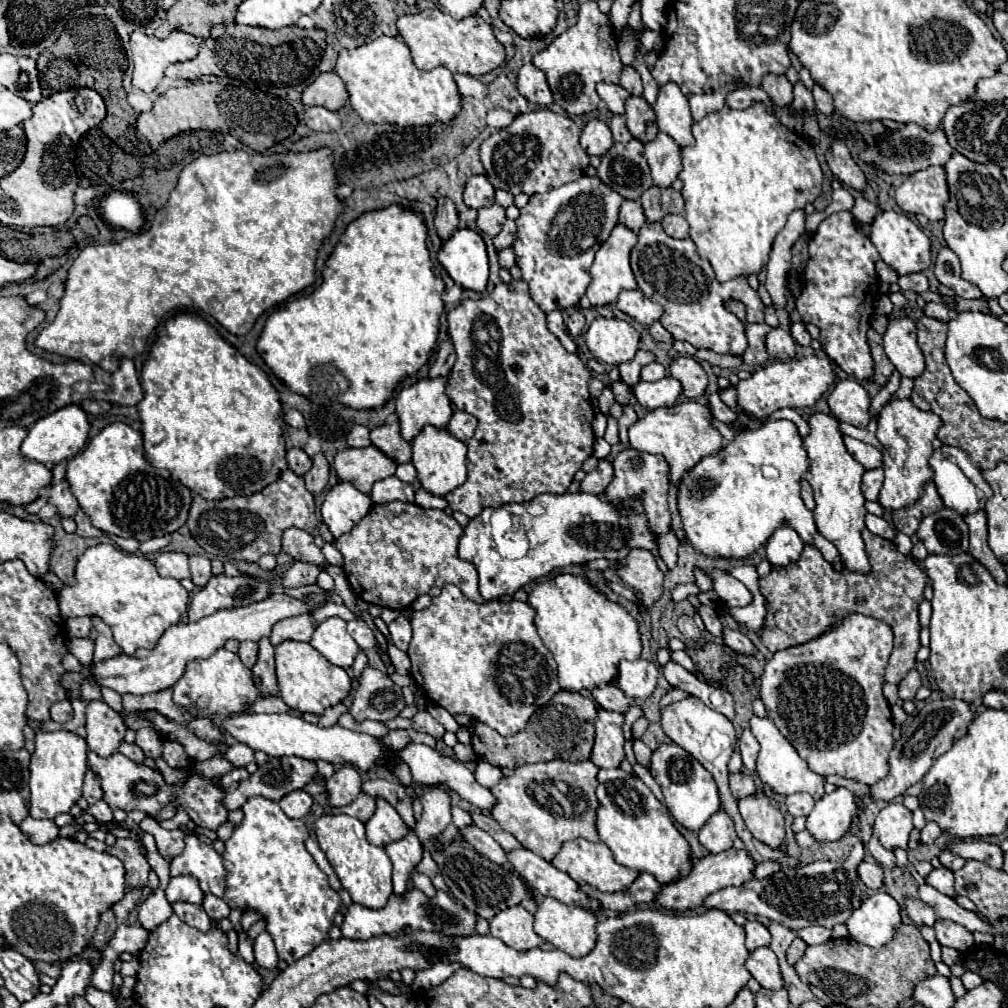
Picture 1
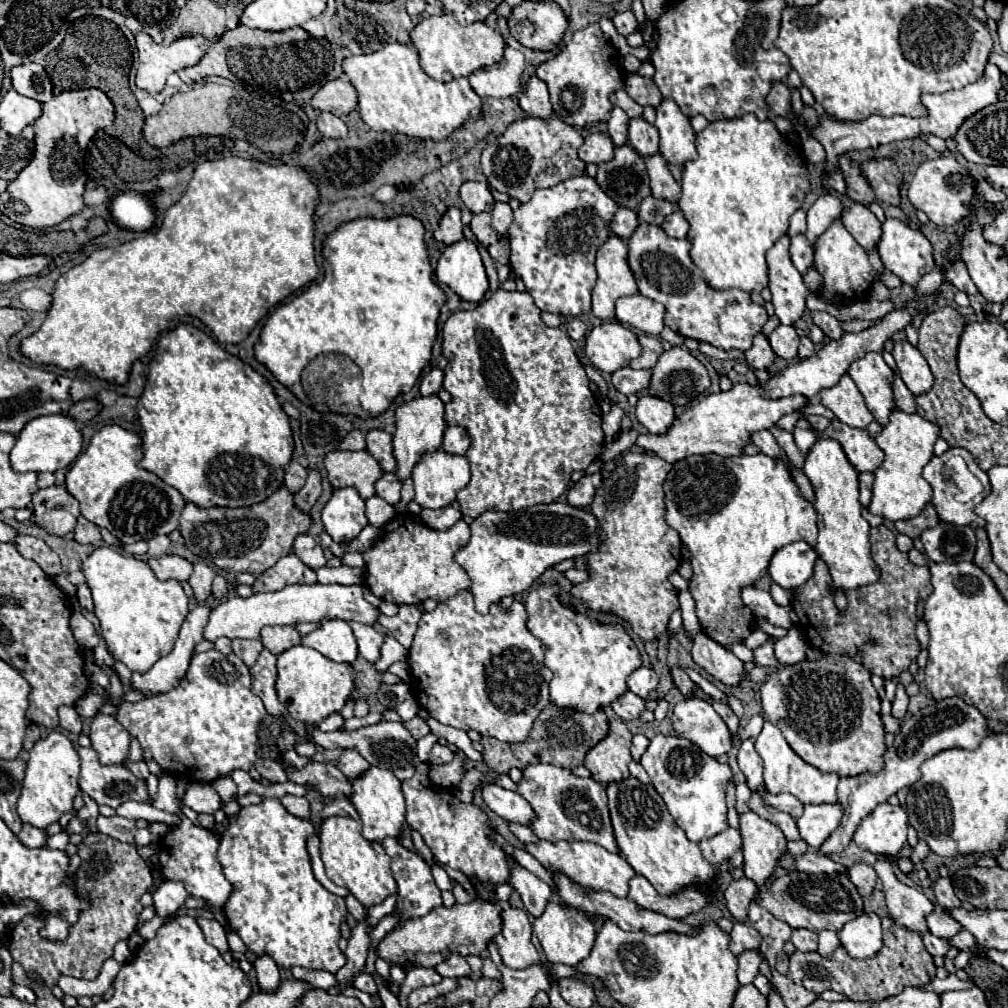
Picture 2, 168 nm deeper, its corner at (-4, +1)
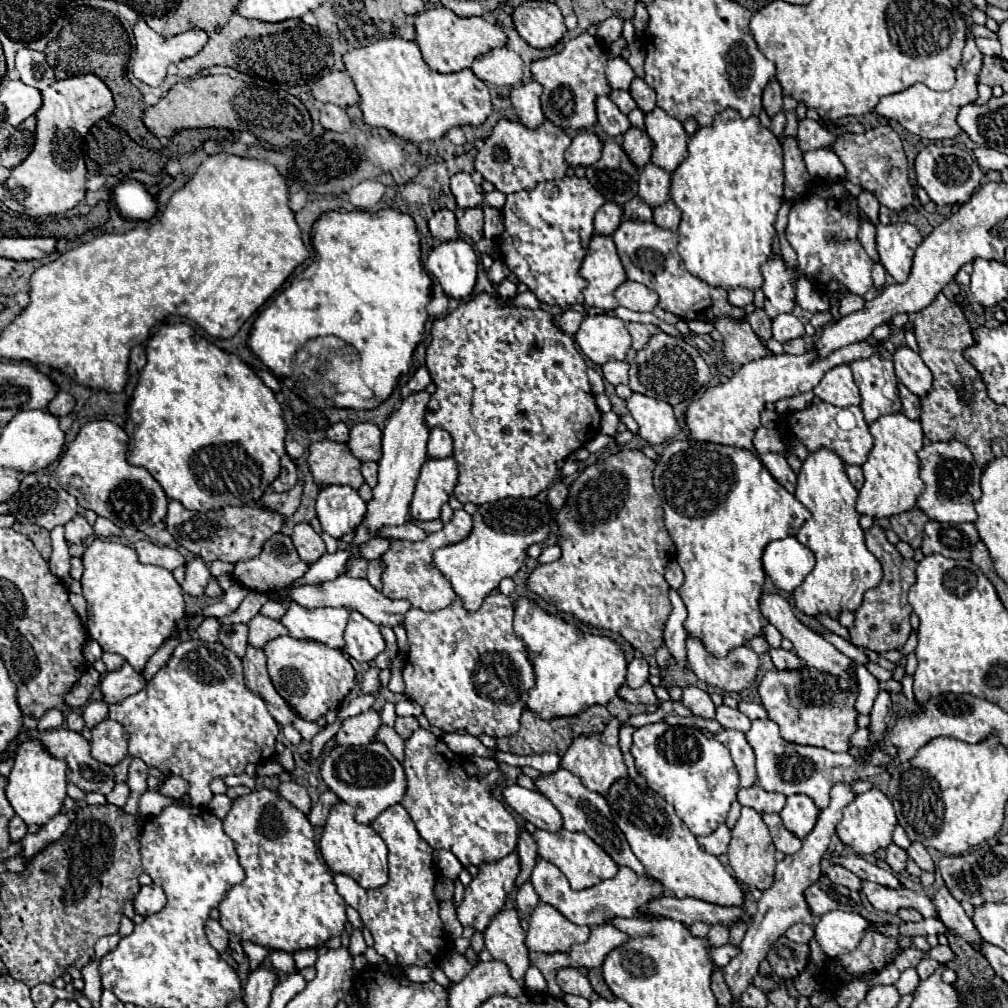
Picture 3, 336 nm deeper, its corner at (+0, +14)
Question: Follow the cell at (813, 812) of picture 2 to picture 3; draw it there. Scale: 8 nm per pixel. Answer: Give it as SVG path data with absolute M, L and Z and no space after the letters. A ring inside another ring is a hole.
M805 795L787 797L785 807L779 811L779 817L781 817L785 829L789 829L799 839L803 839L811 833L815 821L817 821L817 815L819 815L819 809Z

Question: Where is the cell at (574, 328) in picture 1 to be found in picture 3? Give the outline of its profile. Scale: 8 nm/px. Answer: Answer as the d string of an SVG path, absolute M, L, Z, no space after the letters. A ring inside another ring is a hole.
M565 311L563 315L561 315L561 321L559 321L559 329L563 331L563 333L569 333L569 335L575 335L577 333L577 329L579 329L579 325L581 325L581 321L583 321L583 315L579 313L579 311Z

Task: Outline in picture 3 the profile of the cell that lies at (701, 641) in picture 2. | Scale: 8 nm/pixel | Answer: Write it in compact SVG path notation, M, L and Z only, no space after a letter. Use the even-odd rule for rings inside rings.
M697 639L687 641L687 661L701 683L737 693L747 689L759 671L759 657L749 647L737 647L727 657L715 659Z

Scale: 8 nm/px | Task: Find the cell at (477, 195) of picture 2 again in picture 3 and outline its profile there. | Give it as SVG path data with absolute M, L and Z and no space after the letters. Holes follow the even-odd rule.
M457 173L451 177L451 193L457 199L457 207L469 209L469 207L479 207L483 201L483 189L481 185L473 183L469 173Z

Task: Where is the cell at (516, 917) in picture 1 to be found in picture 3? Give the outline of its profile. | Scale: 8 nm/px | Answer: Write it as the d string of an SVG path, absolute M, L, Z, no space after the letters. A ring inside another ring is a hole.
M505 909L493 917L485 929L485 949L495 961L503 961L509 967L509 973L517 983L523 983L531 963L525 949L525 931L519 925L515 909Z

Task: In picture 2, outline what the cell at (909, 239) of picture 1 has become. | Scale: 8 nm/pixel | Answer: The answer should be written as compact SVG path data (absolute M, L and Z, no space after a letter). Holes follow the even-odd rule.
M887 218L883 222L883 234L877 242L877 250L885 268L909 286L915 286L923 274L935 268L933 246L923 232L913 230L895 218Z

